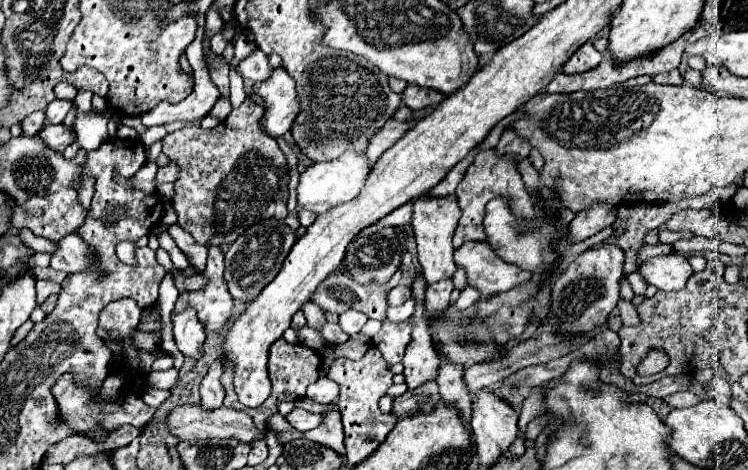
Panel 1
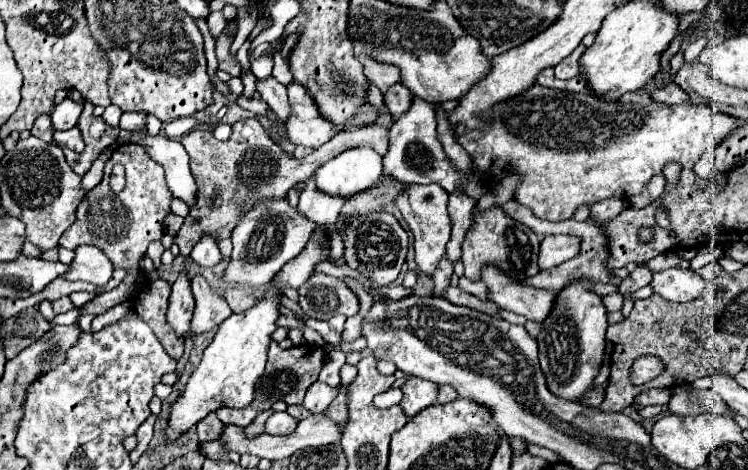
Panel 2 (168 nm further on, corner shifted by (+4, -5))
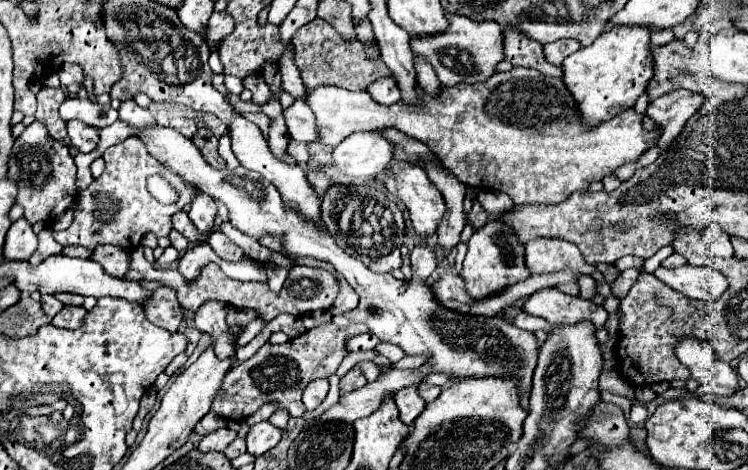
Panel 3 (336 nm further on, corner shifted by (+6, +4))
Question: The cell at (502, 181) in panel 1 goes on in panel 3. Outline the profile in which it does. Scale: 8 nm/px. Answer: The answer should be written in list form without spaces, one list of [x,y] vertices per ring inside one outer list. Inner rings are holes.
[[[490,221],[470,237],[464,269],[460,275],[466,283],[466,293],[474,301],[488,299],[502,289],[530,277],[530,271],[524,263],[524,245],[518,243],[518,237],[502,221]]]

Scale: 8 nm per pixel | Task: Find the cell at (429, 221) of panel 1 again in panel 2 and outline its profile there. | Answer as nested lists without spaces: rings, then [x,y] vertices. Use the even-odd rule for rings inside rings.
[[[408,184],[408,188],[396,198],[396,206],[414,234],[418,270],[426,276],[432,276],[436,270],[436,264],[440,262],[440,256],[444,256],[446,252],[446,242],[450,240],[452,220],[448,216],[448,192],[444,192],[438,184],[426,184],[426,186]]]

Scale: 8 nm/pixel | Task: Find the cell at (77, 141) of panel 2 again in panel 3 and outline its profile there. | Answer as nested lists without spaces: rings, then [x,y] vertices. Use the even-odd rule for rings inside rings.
[[[68,121],[68,135],[80,153],[90,153],[98,147],[98,129],[82,121]]]

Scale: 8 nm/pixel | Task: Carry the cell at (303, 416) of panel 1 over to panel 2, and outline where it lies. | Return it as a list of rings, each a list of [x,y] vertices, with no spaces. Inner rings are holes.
[[[274,412],[268,422],[266,422],[266,430],[268,434],[292,434],[296,430],[298,420],[292,418],[288,412]]]

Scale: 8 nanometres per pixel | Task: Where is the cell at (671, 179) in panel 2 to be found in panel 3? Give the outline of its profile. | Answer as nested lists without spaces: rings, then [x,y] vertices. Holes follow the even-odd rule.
[[[674,89],[648,105],[646,111],[648,117],[652,117],[656,123],[664,127],[664,133],[658,139],[660,149],[666,149],[670,141],[674,141],[678,131],[682,131],[682,125],[686,125],[686,121],[696,113],[702,101],[704,97],[698,93],[686,89]]]

